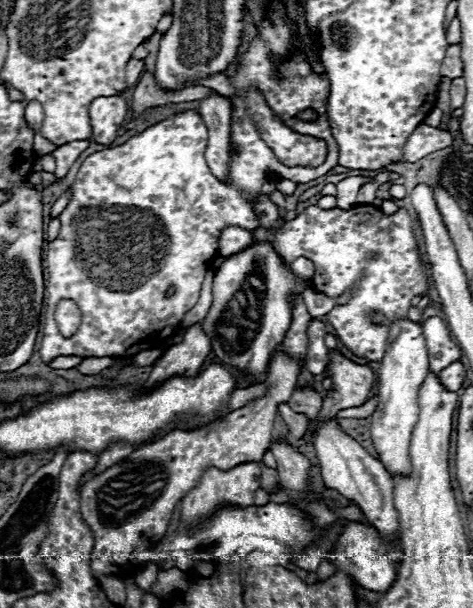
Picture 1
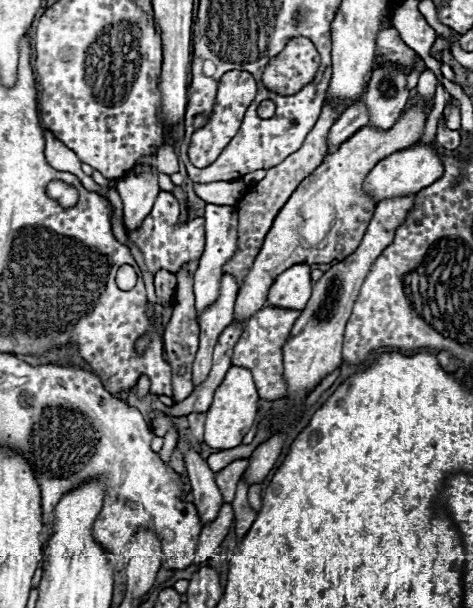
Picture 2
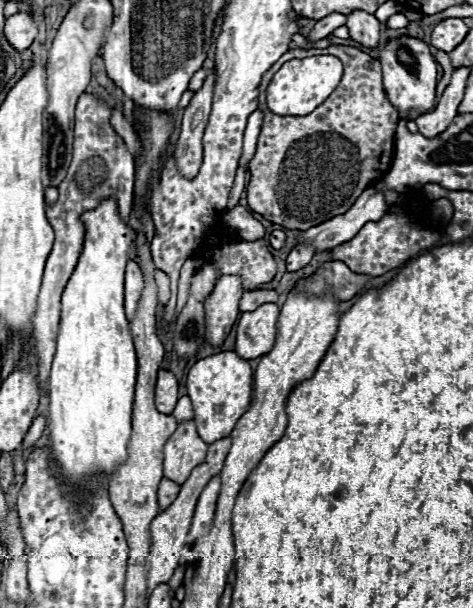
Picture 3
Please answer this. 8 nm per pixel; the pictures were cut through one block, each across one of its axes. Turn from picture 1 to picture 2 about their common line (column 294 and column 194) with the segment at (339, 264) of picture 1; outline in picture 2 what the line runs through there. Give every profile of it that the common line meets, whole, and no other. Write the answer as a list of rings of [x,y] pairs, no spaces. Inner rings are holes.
[[[160,192],[152,212],[144,218],[140,228],[126,230],[128,240],[140,248],[148,272],[154,276],[160,270],[178,272],[182,264],[200,258],[204,252],[204,218],[180,222],[180,204],[170,192]]]

